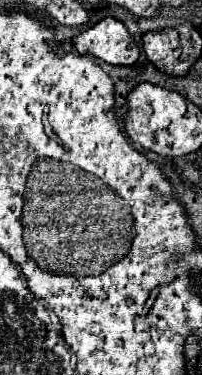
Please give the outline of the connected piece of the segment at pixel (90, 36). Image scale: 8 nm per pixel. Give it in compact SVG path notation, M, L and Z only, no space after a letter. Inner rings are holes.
M107 17L77 35L73 45L79 53L95 55L111 65L133 65L137 59L137 45L133 43L127 27L113 17Z

